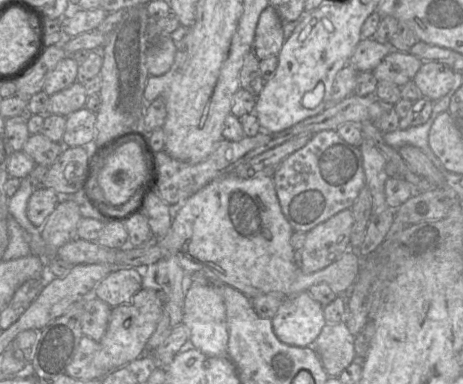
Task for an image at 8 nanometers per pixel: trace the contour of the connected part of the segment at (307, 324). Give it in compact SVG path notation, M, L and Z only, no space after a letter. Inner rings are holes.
M309 292L284 298L272 318L278 339L298 347L313 346L326 323L323 306Z

